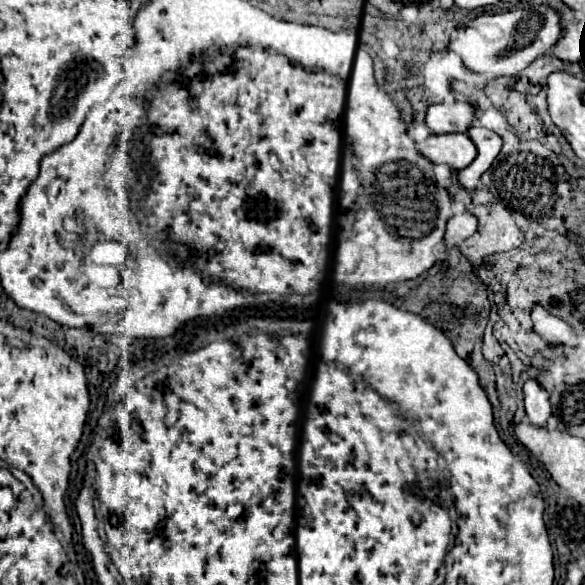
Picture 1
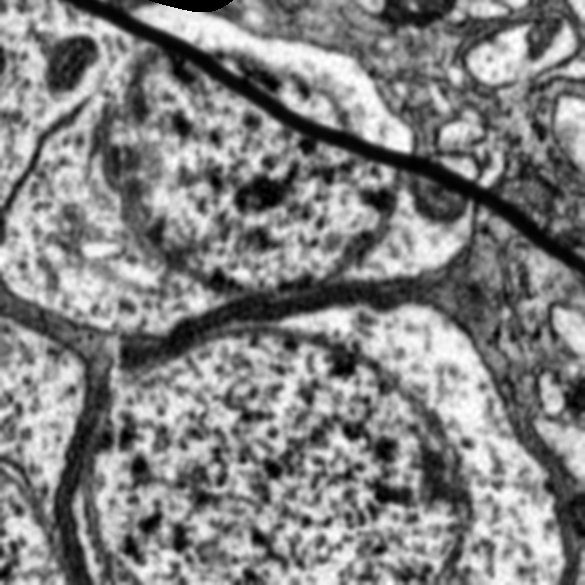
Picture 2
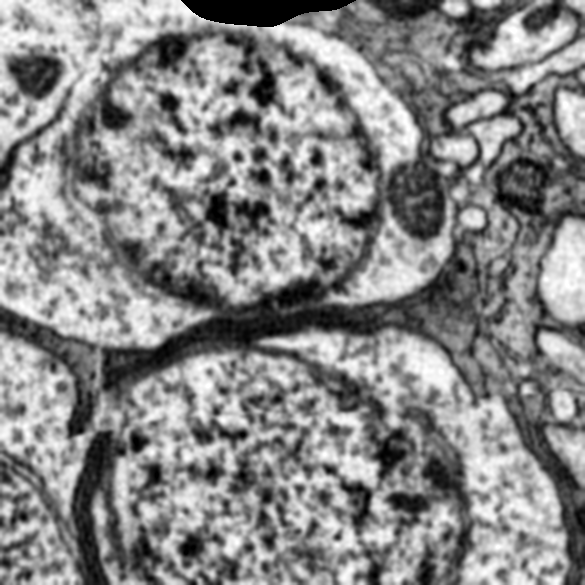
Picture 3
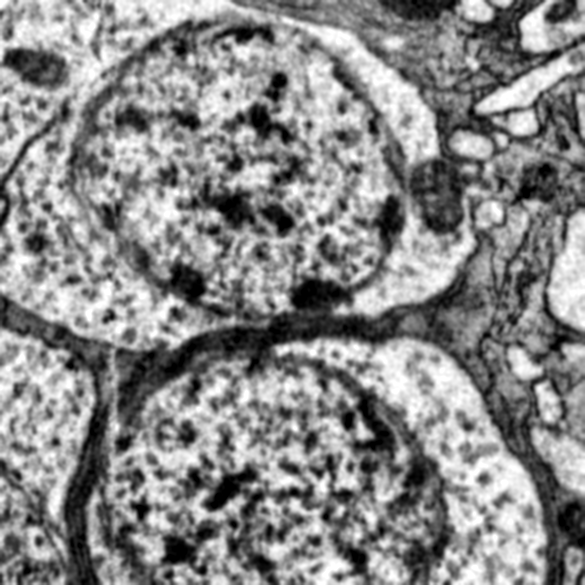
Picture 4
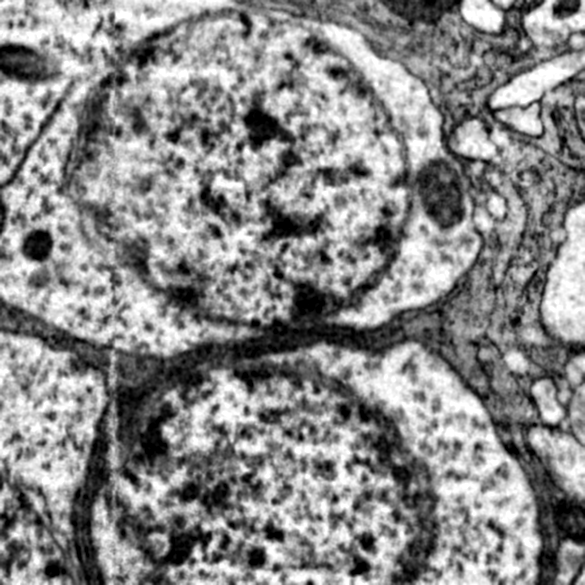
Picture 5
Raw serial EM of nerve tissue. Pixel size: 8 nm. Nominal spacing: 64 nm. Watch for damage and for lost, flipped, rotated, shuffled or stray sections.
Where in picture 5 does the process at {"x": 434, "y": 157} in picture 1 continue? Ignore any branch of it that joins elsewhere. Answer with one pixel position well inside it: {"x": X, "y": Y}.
{"x": 471, "y": 141}

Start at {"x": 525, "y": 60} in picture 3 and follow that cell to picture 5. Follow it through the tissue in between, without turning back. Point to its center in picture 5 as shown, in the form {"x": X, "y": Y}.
{"x": 569, "y": 9}

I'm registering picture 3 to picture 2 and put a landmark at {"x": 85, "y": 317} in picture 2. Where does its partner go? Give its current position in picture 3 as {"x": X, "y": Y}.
{"x": 67, "y": 326}

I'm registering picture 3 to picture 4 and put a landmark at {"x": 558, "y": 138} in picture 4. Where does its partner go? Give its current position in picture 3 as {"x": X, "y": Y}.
{"x": 544, "y": 140}

